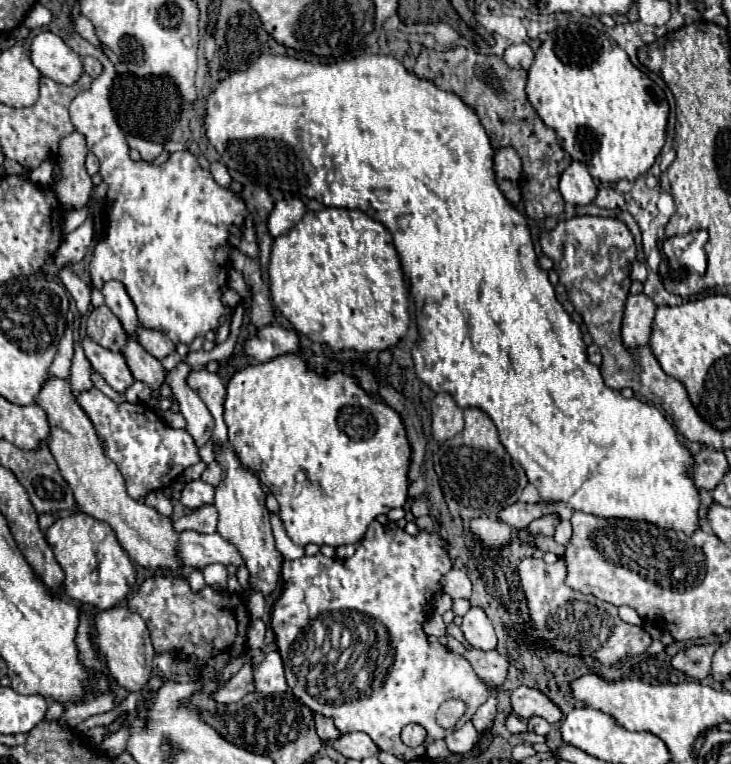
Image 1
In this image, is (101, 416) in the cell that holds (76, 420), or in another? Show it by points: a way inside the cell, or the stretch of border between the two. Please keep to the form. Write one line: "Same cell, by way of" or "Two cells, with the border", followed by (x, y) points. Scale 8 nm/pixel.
Two cells, with the border (77, 395), (78, 404), (86, 412), (88, 418), (92, 421), (93, 427), (96, 429), (96, 434), (102, 443), (104, 454), (118, 468)

